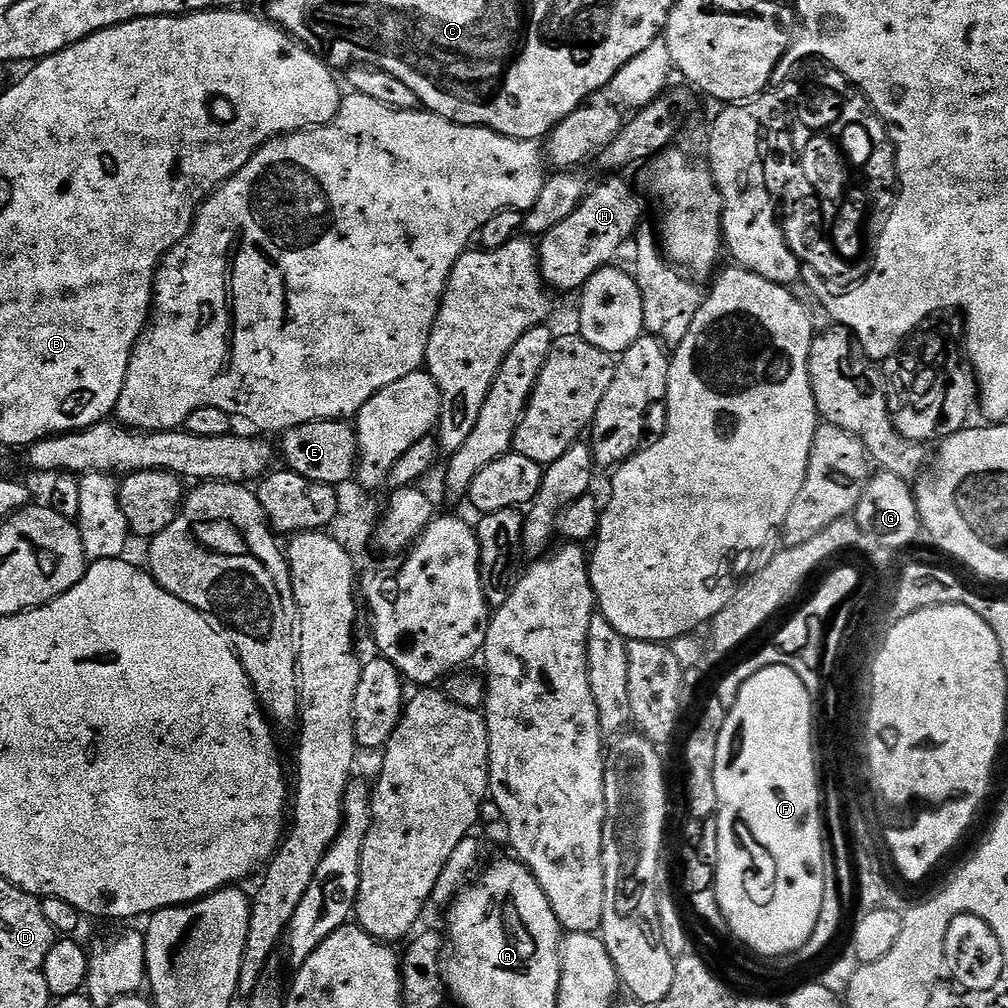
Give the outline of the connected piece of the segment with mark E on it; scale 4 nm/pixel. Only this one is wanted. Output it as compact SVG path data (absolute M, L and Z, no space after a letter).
M315 420L314 422L306 422L302 426L294 426L293 428L288 428L286 431L279 437L280 448L278 444L278 452L284 455L284 464L283 467L287 471L293 472L294 474L302 474L302 478L310 478L310 482L322 482L323 484L331 484L333 486L341 486L347 480L351 481L356 475L356 461L358 459L358 453L356 451L356 429L351 423L345 422L343 420Z

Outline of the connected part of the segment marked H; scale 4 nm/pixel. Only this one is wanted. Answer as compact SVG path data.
M612 174L600 185L589 187L576 208L554 230L539 237L540 275L549 289L579 293L584 283L600 268L609 267L624 243L629 243L634 226L641 223L640 206L630 185L620 174Z

